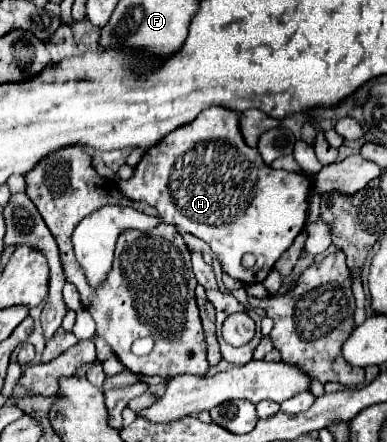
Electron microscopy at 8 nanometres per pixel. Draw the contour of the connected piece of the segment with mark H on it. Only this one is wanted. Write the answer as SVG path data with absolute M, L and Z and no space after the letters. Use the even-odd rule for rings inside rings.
M208 107L192 123L168 133L162 141L144 153L130 179L118 181L118 187L128 199L144 201L156 207L158 217L164 223L206 241L214 255L220 259L222 271L246 285L262 283L278 257L302 231L308 211L306 199L310 195L310 179L300 173L290 173L266 165L260 157L260 151L250 147L244 137L240 137L240 111L224 107ZM244 253L252 253L256 257L256 265L252 269L242 267L240 259Z

